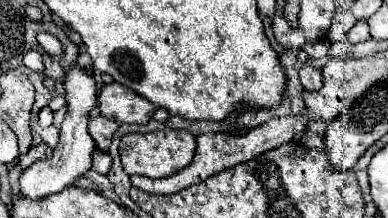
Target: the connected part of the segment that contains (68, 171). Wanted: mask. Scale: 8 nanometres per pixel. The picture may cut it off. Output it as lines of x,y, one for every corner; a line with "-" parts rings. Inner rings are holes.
72,66
66,74
66,102
68,102
68,114
60,126
60,142
54,148
52,156
38,160
30,168
22,170
20,192
32,200
40,200
48,194
56,194
72,186
78,178
86,176
86,172
92,168
92,154
96,144
88,132
88,114
96,104
96,86
94,86
94,78
88,76
80,66

